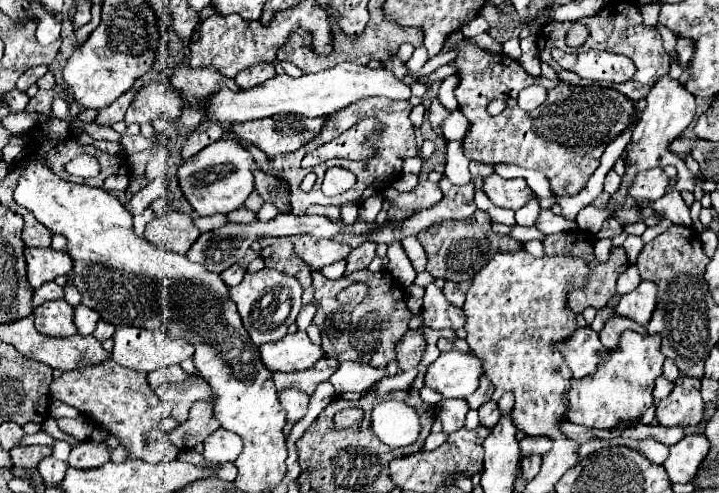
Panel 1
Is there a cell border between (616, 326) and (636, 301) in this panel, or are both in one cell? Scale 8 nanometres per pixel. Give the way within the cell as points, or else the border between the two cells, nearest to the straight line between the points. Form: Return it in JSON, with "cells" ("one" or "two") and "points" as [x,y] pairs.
{"cells":"two","points":[[614,313],[618,314],[620,317],[631,319],[632,321],[635,321],[636,323],[645,326]]}

